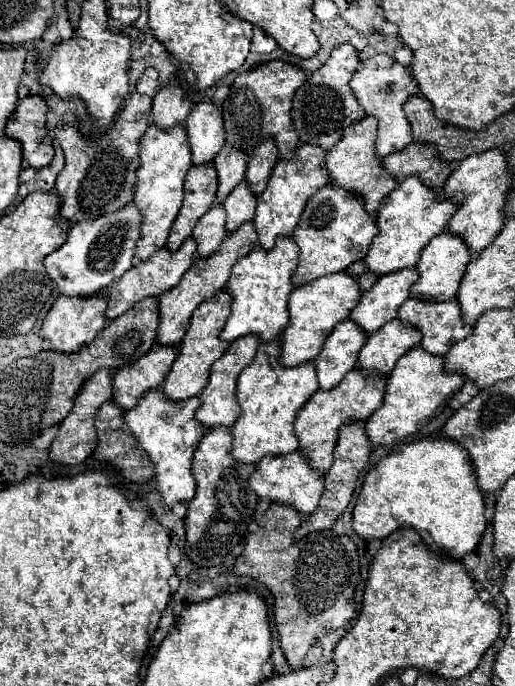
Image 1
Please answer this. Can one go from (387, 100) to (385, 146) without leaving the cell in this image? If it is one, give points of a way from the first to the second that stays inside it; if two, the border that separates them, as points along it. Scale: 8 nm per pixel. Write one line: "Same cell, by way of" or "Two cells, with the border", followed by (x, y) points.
Same cell, by way of (395, 123)

